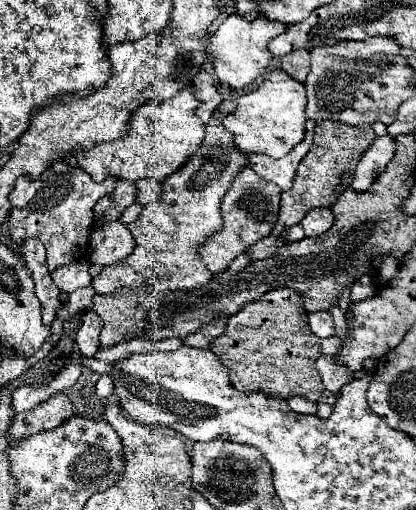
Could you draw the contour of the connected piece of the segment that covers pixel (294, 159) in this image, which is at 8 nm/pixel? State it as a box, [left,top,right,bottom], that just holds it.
[248,120,316,190]

